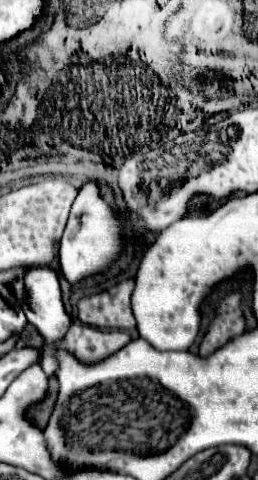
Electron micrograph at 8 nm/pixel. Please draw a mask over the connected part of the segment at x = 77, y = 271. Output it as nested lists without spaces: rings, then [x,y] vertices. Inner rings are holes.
[[[85,183],[73,203],[70,214],[59,243],[59,257],[61,257],[61,271],[65,279],[73,285],[87,275],[103,271],[111,265],[123,249],[123,221],[121,215],[115,215],[109,205],[99,195],[99,187],[95,183]],[[105,241],[103,245],[99,245]],[[97,259],[97,261],[95,261]],[[97,263],[97,271],[95,271]]]

